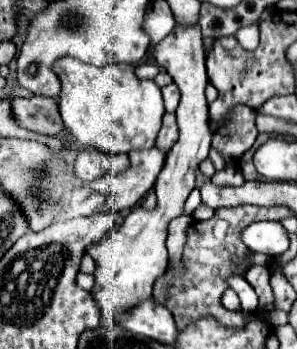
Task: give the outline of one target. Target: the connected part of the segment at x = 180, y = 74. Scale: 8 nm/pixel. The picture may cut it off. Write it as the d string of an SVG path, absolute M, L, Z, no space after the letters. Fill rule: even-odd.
M176 26L172 34L168 34L162 42L152 46L152 52L154 52L154 60L158 62L158 66L162 66L174 78L182 94L180 106L176 110L176 124L180 130L180 140L168 152L164 160L164 168L156 178L154 192L158 194L158 206L154 210L144 210L144 208L132 210L132 214L124 220L124 224L116 232L108 234L106 238L102 238L100 244L94 244L86 250L96 262L94 288L90 290L90 294L98 302L102 322L110 330L120 330L120 324L116 320L124 316L128 310L132 310L134 306L138 306L142 300L148 300L152 296L154 280L166 272L168 222L182 214L184 198L194 190L198 164L204 158L208 158L210 140L212 140L208 102L204 96L208 76L206 76L206 64L204 64L206 54L202 50L200 26L186 26L186 28Z

